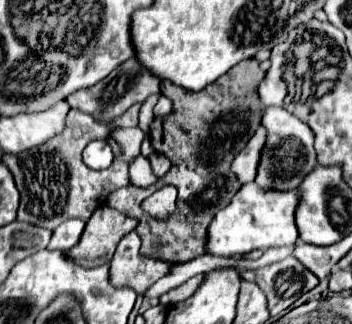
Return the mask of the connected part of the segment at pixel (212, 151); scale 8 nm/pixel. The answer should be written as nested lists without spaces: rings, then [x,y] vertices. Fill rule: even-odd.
[[[252,58],[244,60],[244,64],[232,68],[228,76],[222,76],[216,84],[210,84],[200,92],[190,92],[172,84],[170,80],[162,80],[162,94],[172,100],[172,112],[158,116],[152,122],[150,142],[154,150],[168,156],[174,166],[164,178],[148,188],[130,186],[120,188],[108,196],[108,204],[112,208],[132,218],[140,218],[136,232],[140,232],[144,256],[156,256],[158,260],[178,264],[190,262],[206,252],[204,246],[212,218],[230,204],[242,186],[232,174],[230,164],[260,126],[264,106],[258,98],[258,84],[264,80],[264,76],[266,72],[260,68],[260,62]],[[166,184],[180,188],[180,194],[176,200],[176,210],[168,218],[158,220],[148,216],[140,204],[144,198]],[[144,218],[150,218],[150,222]],[[154,242],[160,242],[160,246],[154,248]]]

